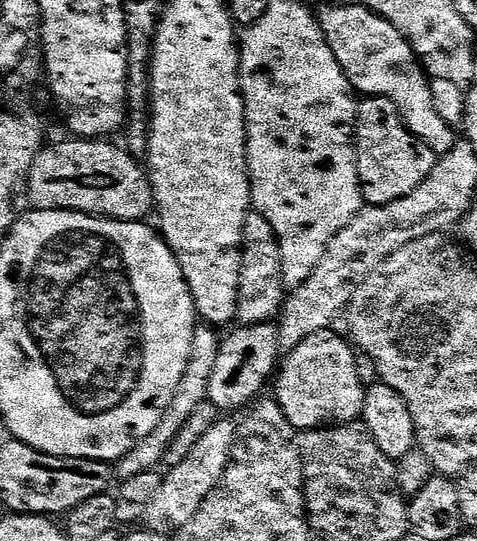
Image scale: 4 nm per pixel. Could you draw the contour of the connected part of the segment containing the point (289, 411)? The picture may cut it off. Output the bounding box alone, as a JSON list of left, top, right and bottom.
[275,338,367,430]

